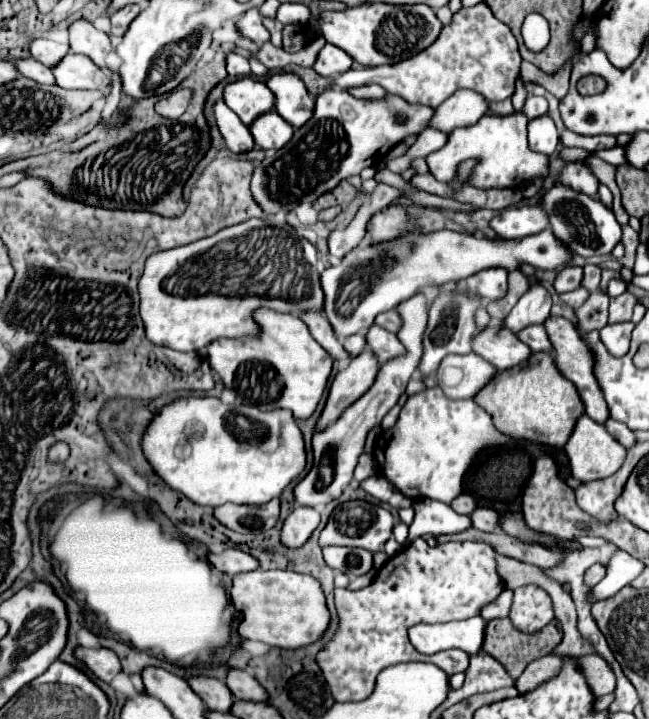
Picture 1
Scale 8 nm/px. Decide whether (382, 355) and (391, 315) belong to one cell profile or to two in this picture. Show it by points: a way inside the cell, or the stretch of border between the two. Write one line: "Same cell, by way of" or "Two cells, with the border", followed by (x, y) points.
Two cells, with the border (374, 323), (381, 326), (381, 328), (385, 328), (385, 330), (388, 330), (389, 332), (396, 334)

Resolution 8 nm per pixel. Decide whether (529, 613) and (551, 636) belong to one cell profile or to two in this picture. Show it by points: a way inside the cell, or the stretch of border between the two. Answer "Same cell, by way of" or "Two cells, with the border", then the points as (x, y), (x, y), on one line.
Two cells, with the border (508, 617), (521, 632), (526, 633), (545, 629), (545, 626), (548, 626), (554, 619)

